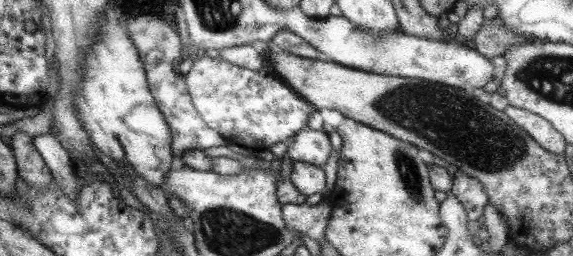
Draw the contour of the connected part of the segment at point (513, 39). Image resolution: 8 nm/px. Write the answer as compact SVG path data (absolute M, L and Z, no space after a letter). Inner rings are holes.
M500 19L483 21L481 28L473 36L472 48L488 60L503 55L511 45L523 45L525 39L503 26Z

